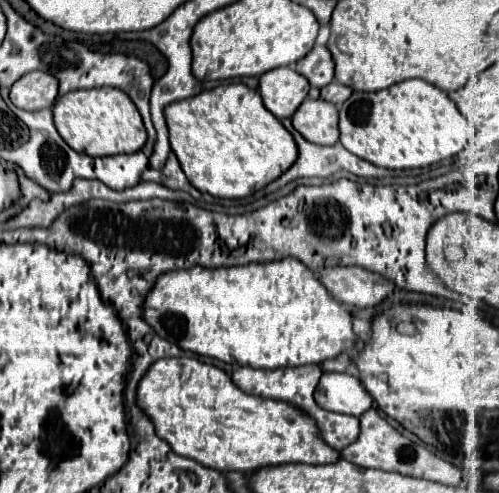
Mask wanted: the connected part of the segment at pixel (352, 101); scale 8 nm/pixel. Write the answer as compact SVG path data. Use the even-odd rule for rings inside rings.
M404 80L386 90L378 92L354 92L340 106L340 142L346 150L362 160L372 162L382 168L422 168L444 158L456 156L468 144L468 122L458 114L448 92L424 82L424 80Z

